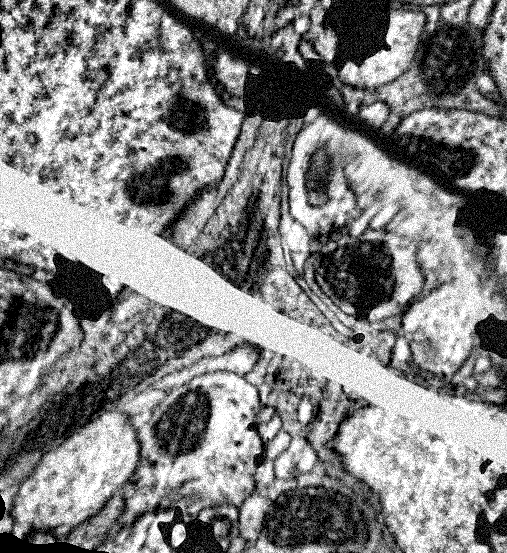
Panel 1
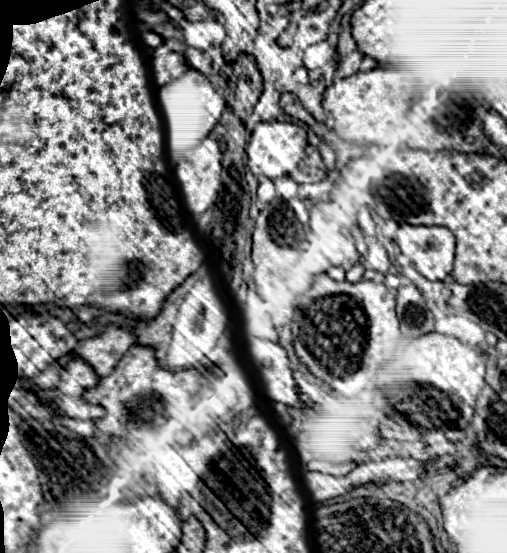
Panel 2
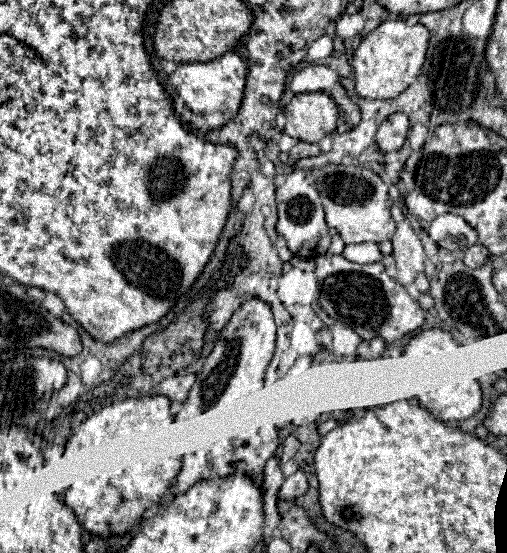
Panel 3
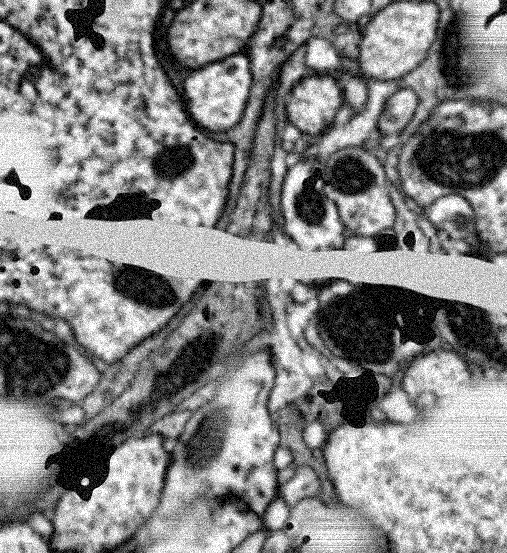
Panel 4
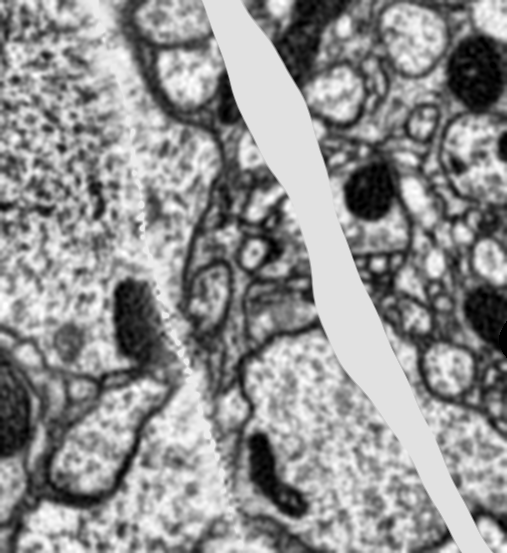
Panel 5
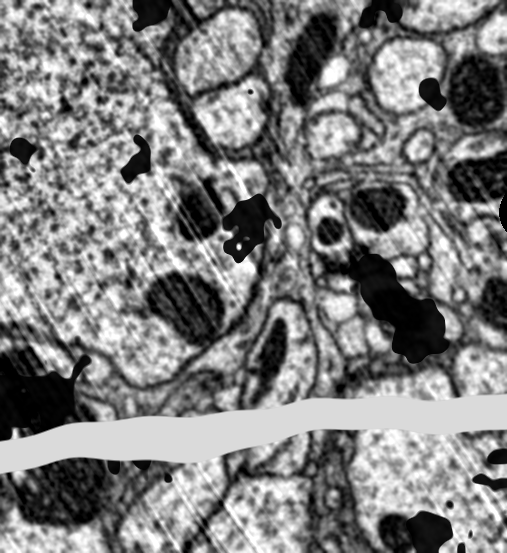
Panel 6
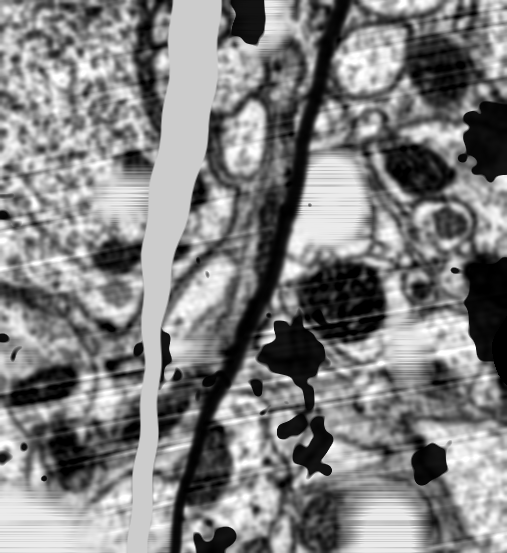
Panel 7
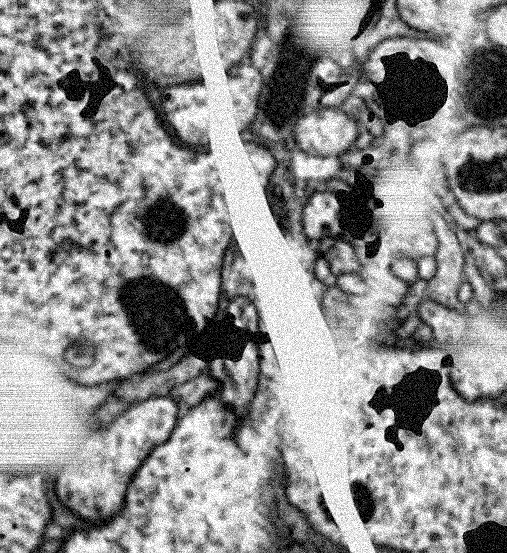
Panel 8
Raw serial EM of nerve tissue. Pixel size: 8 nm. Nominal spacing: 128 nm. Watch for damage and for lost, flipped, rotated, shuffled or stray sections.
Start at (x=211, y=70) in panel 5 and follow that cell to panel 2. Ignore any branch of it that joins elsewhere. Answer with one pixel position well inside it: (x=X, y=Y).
(x=197, y=182)

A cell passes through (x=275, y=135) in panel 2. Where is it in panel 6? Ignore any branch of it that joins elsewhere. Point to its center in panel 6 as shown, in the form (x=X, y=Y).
(x=330, y=136)

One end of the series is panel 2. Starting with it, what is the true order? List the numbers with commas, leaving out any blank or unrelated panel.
2, 7, 1, 4, 3, 6, 8, 5

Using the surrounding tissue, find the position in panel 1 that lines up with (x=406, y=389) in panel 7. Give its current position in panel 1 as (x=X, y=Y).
(x=398, y=363)

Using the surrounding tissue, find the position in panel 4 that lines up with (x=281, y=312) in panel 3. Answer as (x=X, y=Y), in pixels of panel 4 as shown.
(x=290, y=339)

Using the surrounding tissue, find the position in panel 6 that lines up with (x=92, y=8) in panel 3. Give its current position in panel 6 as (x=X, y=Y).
(x=110, y=55)

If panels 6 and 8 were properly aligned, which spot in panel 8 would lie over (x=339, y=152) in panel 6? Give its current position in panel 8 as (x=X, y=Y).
(x=332, y=149)

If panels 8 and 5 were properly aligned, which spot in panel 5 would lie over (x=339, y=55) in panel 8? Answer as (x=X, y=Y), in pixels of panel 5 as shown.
(x=359, y=11)

